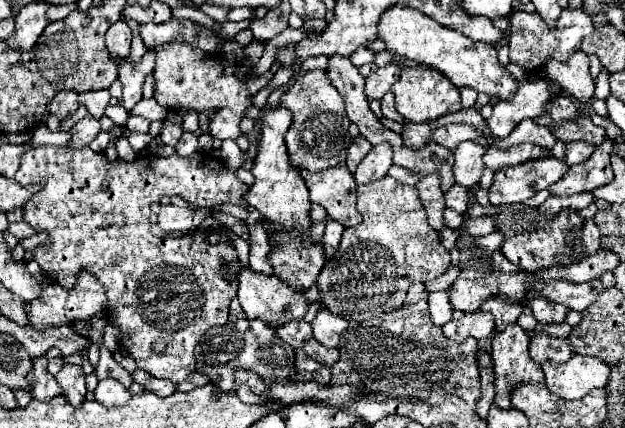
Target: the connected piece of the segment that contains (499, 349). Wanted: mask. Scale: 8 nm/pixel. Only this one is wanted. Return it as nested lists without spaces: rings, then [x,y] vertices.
[[[518,324],[506,326],[504,332],[498,332],[492,340],[492,362],[496,372],[496,398],[494,402],[502,410],[510,410],[510,394],[516,386],[526,382],[544,382],[542,368],[536,362],[530,362],[528,356],[528,332]]]

